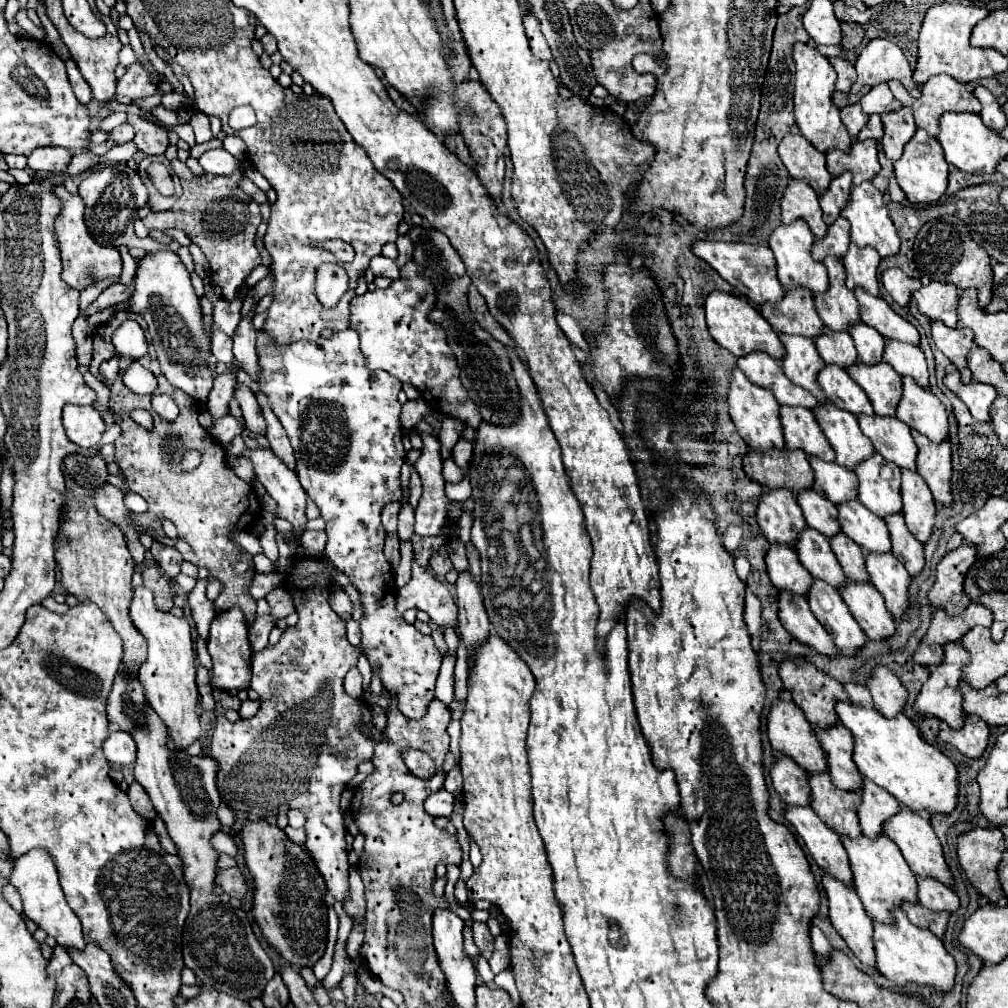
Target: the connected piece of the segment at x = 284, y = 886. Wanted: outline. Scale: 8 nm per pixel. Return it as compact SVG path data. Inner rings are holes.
M264 819L244 821L240 829L246 867L254 879L252 913L266 941L296 969L312 967L326 949L326 881L316 869L312 855L286 837L280 827Z

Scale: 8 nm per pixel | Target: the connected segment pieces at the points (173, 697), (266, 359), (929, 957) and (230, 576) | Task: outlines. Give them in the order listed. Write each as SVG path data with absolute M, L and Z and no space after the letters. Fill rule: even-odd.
M140 585L134 589L132 605L130 605L130 619L134 627L146 637L148 641L148 657L138 669L138 677L146 689L146 699L150 707L160 715L172 741L178 747L188 747L200 735L200 723L196 713L198 703L198 689L196 689L196 665L194 665L194 651L192 651L192 633L190 625L184 617L174 617L168 611L156 609L152 591Z
M354 329L338 331L332 335L332 339L320 337L314 343L296 341L286 347L276 347L274 341L260 331L256 345L262 367L262 389L268 395L270 407L284 425L288 439L294 447L296 473L300 475L298 479L308 497L318 505L322 519L326 521L328 543L324 553L342 573L346 573L354 581L354 587L362 593L364 619L360 623L360 629L366 657L370 665L380 667L382 685L396 695L398 709L408 719L420 719L426 713L430 699L434 697L434 683L438 677L442 655L430 635L422 635L414 625L408 625L394 609L394 569L390 567L382 551L386 533L380 523L382 507L392 501L400 501L402 497L400 467L406 461L406 451L402 445L404 429L400 425L402 405L398 401L402 383L398 377L392 377L386 371L370 371L366 367Z
M900 907L892 909L892 917L894 917L892 923L874 921L872 941L876 951L876 969L896 985L906 985L908 981L914 981L914 983L926 983L938 991L952 989L956 963L952 955L944 949L942 941L936 939L934 933L928 933L926 929L912 925Z
M150 349L148 355L138 359L140 365L148 367L156 379L158 379L158 389L156 393L168 393L180 409L180 415L175 421L160 419L152 407L150 407L150 397L152 395L138 395L132 393L122 377L118 377L114 383L108 383L106 387L110 389L110 409L122 417L120 427L122 427L122 437L114 441L116 445L116 463L122 469L122 475L126 477L128 487L142 495L148 501L148 511L144 515L136 515L134 521L138 521L140 529L146 531L146 527L152 531L152 537L158 541L164 541L166 545L178 549L182 557L190 563L196 563L198 567L206 567L210 575L214 575L218 581L222 581L222 591L218 599L214 601L216 611L226 611L230 607L240 607L252 625L254 613L256 613L256 601L248 595L248 585L254 575L254 565L252 565L252 555L246 553L242 547L232 543L228 539L230 529L246 529L252 521L258 519L260 513L260 503L254 493L254 489L244 483L228 465L226 465L226 453L222 445L198 423L198 403L194 403L192 397L188 397L184 391L176 389L166 381L166 377L160 371L160 363L156 359L156 351ZM132 409L146 409L152 413L154 418L154 429L156 431L146 431L144 427L136 425L130 417ZM186 449L198 449L202 453L202 463L190 471L182 473L176 469L176 463ZM160 519L172 519L174 525L178 527L178 539L168 539L162 533L160 539Z

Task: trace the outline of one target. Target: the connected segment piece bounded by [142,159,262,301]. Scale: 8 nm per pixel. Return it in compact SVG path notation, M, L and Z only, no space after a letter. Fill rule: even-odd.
M180 159L172 161L172 169L182 181L184 193L176 205L168 211L148 213L142 221L148 229L182 229L192 243L196 243L210 263L210 281L220 287L226 301L234 301L242 285L246 283L250 271L260 265L260 255L254 247L254 235L262 221L260 205L252 201L244 191L240 191L238 181L244 177L242 171L236 171L228 177L222 175L192 175L186 163Z

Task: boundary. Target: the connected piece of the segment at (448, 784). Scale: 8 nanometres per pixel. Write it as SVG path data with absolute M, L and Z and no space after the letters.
M455 766L446 775L446 781L444 781L444 789L453 794L455 797L462 793L463 777L459 766Z

